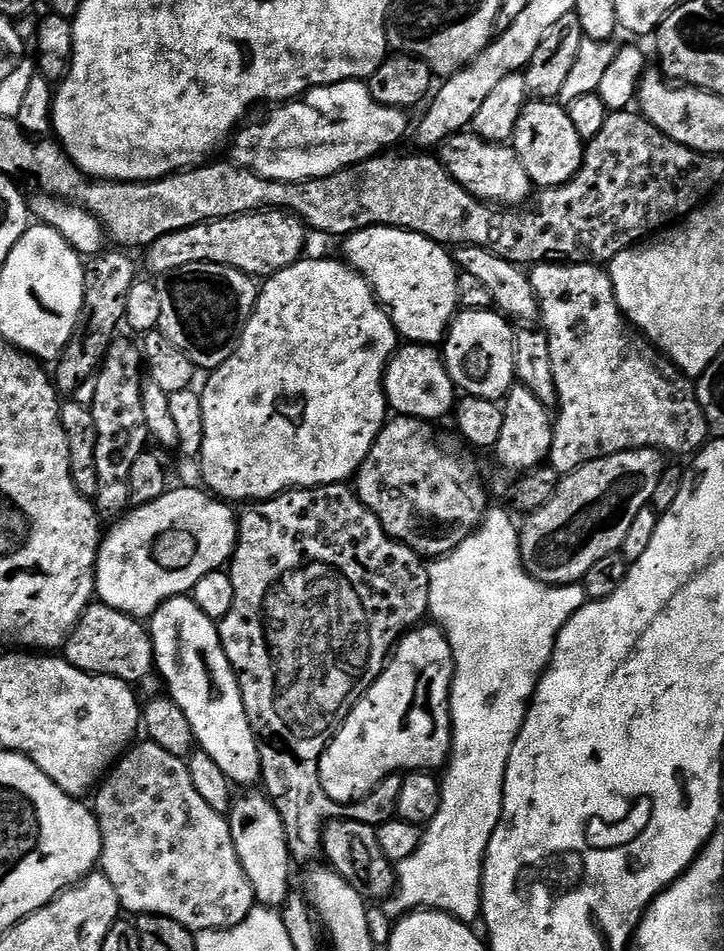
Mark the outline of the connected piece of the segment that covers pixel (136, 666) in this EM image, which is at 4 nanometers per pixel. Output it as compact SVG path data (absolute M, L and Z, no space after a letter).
M93 602L88 605L78 626L64 644L63 659L92 676L113 676L133 686L139 685L139 680L153 675L156 667L151 631L140 624L143 623L137 617L128 616L125 612L119 612L105 604Z

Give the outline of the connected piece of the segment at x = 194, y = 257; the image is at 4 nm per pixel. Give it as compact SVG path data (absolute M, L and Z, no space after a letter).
M267 209L245 216L211 220L174 234L166 234L148 245L148 268L153 277L167 276L191 264L217 264L253 278L267 278L303 257L307 227L299 216L283 209Z

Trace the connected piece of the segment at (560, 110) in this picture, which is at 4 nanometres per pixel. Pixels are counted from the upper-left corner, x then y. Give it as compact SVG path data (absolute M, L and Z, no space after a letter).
M533 99L524 105L510 147L518 154L522 166L526 166L526 174L530 174L533 185L543 190L557 188L573 180L584 161L586 141L580 137L578 130L574 130L567 107Z

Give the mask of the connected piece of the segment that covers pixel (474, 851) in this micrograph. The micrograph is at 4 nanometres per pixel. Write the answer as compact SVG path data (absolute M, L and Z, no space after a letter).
M489 507L484 523L466 542L443 558L428 564L431 619L444 631L450 642L456 672L452 676L452 693L448 708L452 711L452 746L440 780L438 814L423 829L420 848L410 858L395 865L392 893L383 901L382 909L392 922L417 910L445 912L456 920L479 921L480 879L484 876L484 851L500 821L504 809L504 779L510 762L510 750L524 725L528 705L538 682L548 670L558 634L566 622L589 601L610 598L628 577L629 561L617 554L601 558L584 575L582 583L549 586L535 580L524 568L520 557L520 537L500 536L500 532L517 531L518 524L508 512Z

